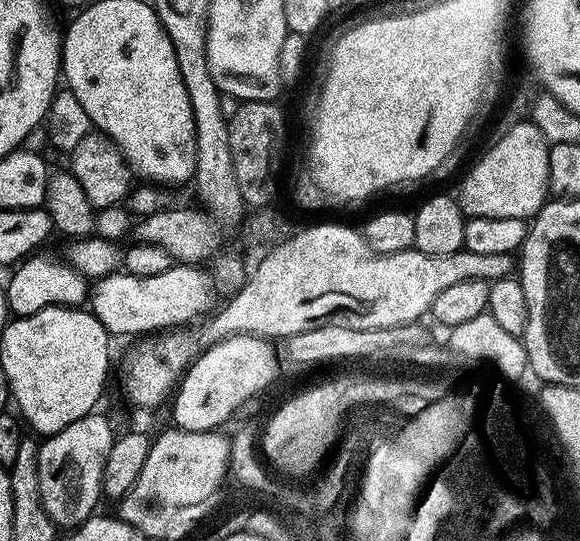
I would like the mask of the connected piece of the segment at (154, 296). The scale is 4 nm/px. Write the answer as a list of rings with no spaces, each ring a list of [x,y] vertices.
[[[172,264],[171,267],[168,268],[167,271],[161,272],[160,275],[155,276],[145,276],[144,278],[139,278],[137,275],[129,274],[126,272],[116,272],[114,274],[110,274],[107,278],[100,278],[98,281],[94,283],[93,289],[89,294],[89,306],[93,311],[96,318],[98,318],[99,323],[105,327],[108,332],[108,335],[115,336],[115,334],[143,334],[139,336],[147,336],[152,332],[163,332],[168,328],[183,328],[186,322],[191,322],[194,320],[198,314],[203,314],[206,312],[207,308],[211,304],[211,296],[213,297],[213,289],[212,283],[208,278],[206,273],[203,274],[199,271],[200,267],[195,264]]]

